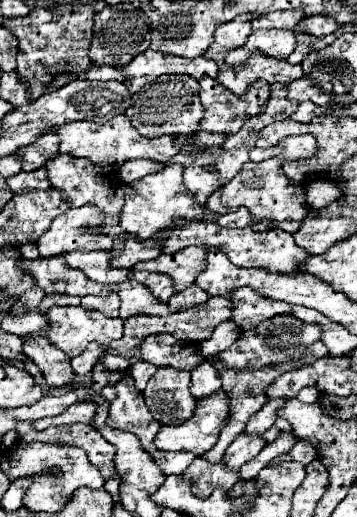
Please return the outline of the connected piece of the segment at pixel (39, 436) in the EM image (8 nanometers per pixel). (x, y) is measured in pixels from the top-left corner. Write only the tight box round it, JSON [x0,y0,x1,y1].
[16,422,116,480]

